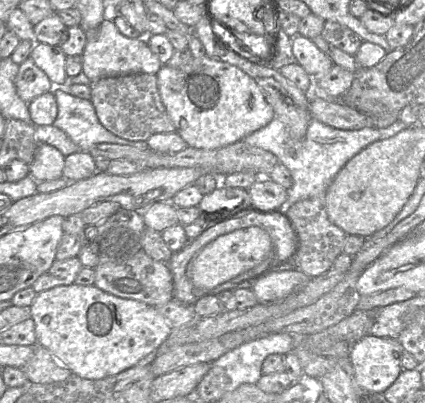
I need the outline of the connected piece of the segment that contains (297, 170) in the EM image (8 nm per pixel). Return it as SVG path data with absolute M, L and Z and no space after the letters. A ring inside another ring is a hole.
M274 118L268 125L248 135L243 141L252 146L270 151L278 158L279 163L283 164L290 171L293 178L293 184L287 189L288 198L286 203L286 206L290 206L300 200L308 199L318 194L326 194L326 191L335 176L352 157L370 144L378 140L389 138L399 132L402 128L406 127L409 126L402 126L398 120L393 125L384 129L366 127L360 130L341 130L312 118L305 138L303 140L293 140L288 132L288 127L286 127L279 119Z

